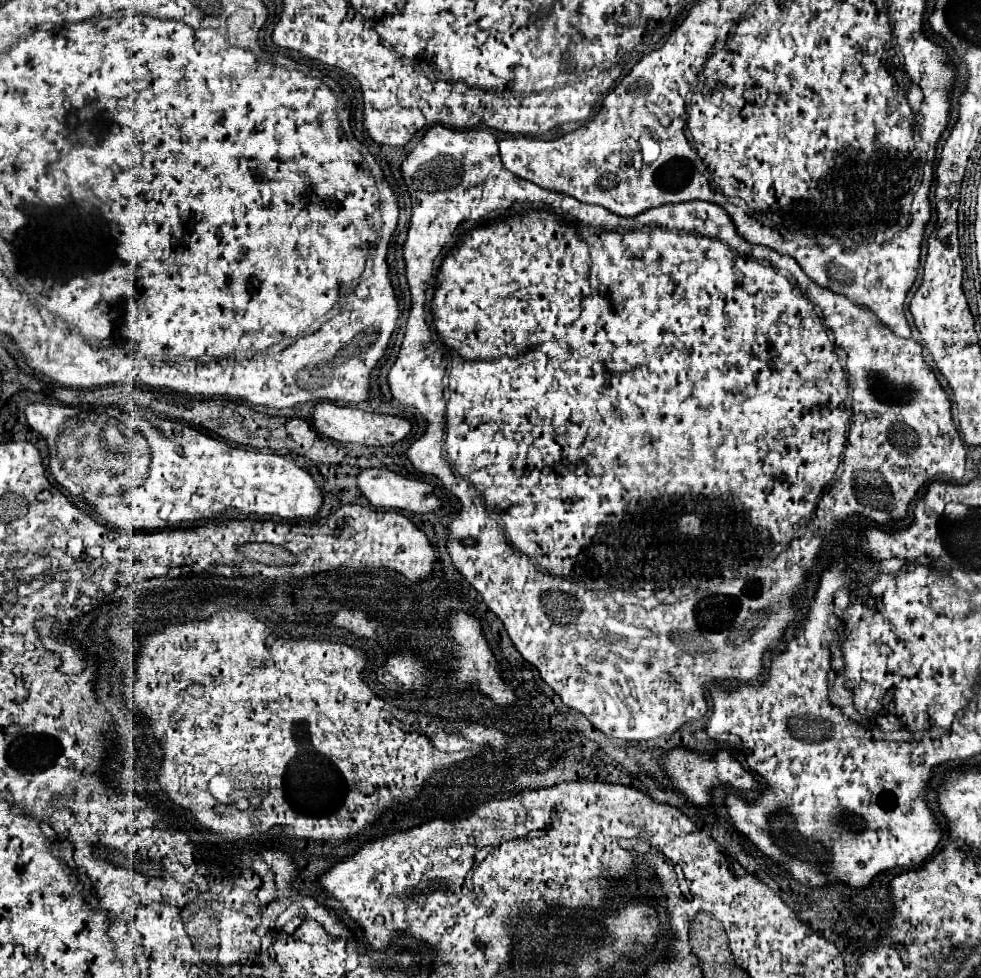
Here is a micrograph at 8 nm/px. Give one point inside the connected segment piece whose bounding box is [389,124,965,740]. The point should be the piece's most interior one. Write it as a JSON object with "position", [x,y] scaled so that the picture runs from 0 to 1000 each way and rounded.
{"position":[685,369]}

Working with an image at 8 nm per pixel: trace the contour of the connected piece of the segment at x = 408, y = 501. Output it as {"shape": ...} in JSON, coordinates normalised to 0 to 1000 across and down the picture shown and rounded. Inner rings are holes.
{"shape":[[[394,479],[370,481],[364,493],[382,519],[413,521],[421,526],[445,524],[450,519],[450,511],[435,493],[413,489]]]}

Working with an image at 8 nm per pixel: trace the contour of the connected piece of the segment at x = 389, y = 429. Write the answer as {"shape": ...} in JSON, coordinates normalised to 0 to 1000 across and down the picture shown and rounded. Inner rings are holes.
{"shape":[[[325,411],[319,417],[319,436],[325,444],[354,454],[372,454],[372,456],[394,456],[411,450],[419,442],[419,429],[409,427],[409,425],[399,425],[399,423],[380,423],[380,421],[370,421],[366,417],[358,415],[341,415],[337,411]]]}

